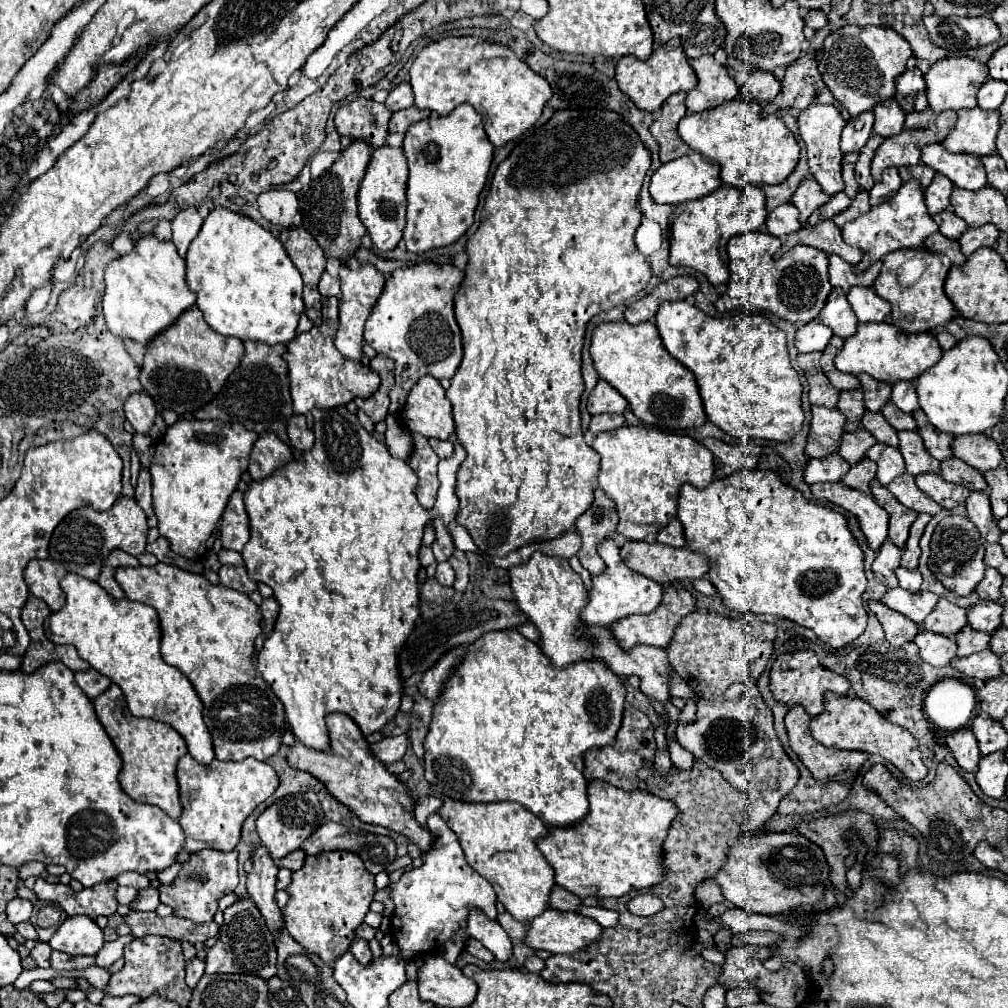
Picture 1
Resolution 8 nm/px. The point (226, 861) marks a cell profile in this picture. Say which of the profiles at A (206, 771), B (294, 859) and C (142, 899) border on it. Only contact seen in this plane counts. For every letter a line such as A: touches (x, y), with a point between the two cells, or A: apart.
A: touches (212, 848)
B: apart
C: touches (158, 895)

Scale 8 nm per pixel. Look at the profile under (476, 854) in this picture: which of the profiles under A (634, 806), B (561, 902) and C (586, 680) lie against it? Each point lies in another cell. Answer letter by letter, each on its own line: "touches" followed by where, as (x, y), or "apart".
A: touches (544, 856)
B: touches (549, 895)
C: touches (500, 801)

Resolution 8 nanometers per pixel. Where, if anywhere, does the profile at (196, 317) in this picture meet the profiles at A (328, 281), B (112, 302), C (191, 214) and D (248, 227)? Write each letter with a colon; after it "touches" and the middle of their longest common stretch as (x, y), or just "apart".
A: apart
B: touches (170, 324)
C: apart
D: touches (213, 329)

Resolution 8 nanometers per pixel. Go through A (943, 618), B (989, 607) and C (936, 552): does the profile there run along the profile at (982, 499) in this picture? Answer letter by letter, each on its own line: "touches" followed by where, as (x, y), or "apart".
A: apart
B: apart
C: touches (976, 527)

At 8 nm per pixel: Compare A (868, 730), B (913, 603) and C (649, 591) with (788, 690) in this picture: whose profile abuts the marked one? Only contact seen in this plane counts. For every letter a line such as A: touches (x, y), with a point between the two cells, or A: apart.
A: touches (823, 701)
B: apart
C: apart

